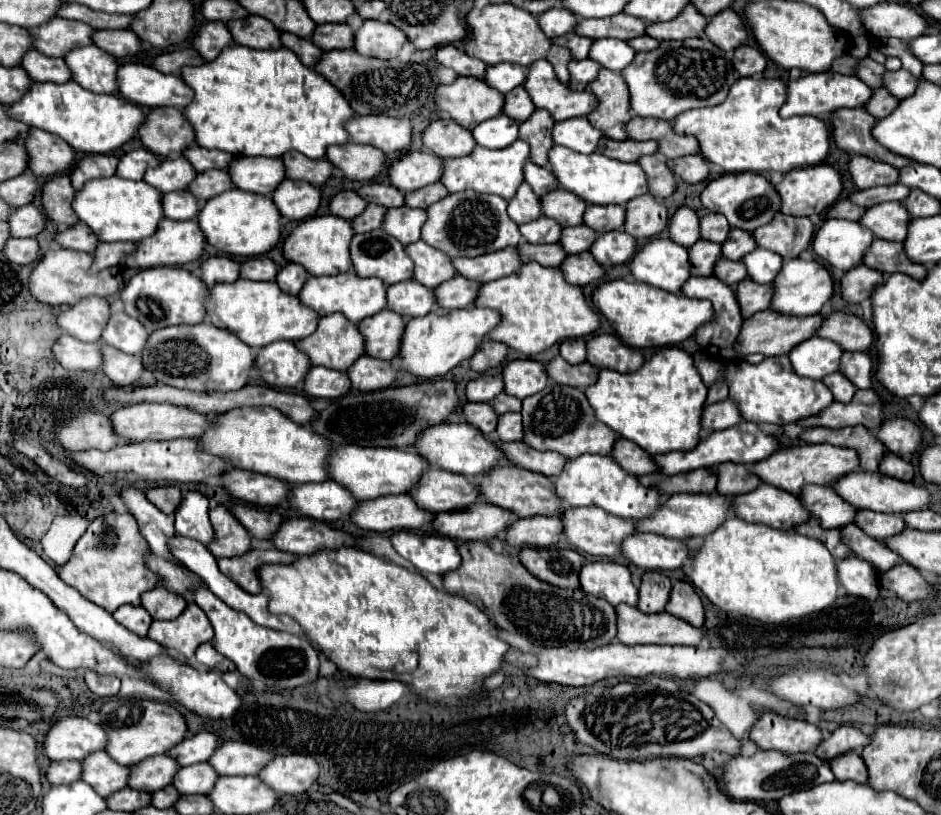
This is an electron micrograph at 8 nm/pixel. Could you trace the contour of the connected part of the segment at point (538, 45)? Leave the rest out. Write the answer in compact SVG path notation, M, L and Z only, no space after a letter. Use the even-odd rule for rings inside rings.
M489 4L481 10L473 8L467 14L467 26L471 28L469 40L465 44L465 52L487 62L489 66L499 62L515 62L521 66L531 66L535 60L549 60L555 68L557 78L567 84L571 80L567 64L573 60L571 52L563 46L555 46L541 30L539 20L533 14L527 14L525 10L519 10L511 4Z

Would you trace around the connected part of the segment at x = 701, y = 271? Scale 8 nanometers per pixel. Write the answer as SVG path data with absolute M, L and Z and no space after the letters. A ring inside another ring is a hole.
M699 240L689 248L691 254L691 274L693 276L711 276L717 260L721 258L721 244Z

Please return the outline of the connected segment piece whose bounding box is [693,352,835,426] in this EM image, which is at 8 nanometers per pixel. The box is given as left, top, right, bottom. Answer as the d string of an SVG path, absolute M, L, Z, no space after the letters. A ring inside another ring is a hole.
M695 352L693 360L703 382L707 382L707 386L719 380L721 372L725 374L725 380L729 384L729 396L735 398L735 402L739 404L743 418L755 424L761 424L761 422L779 424L779 426L793 424L797 420L821 414L835 400L831 390L821 380L809 380L809 378L797 376L787 356L765 358L761 364L739 362L739 364L729 364L727 368L715 360L709 360L705 352Z

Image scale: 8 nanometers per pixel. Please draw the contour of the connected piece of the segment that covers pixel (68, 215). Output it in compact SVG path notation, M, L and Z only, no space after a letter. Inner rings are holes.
M67 174L53 176L43 188L45 214L59 230L67 230L79 222L77 214L71 208L73 198L75 198L75 188L71 186Z

